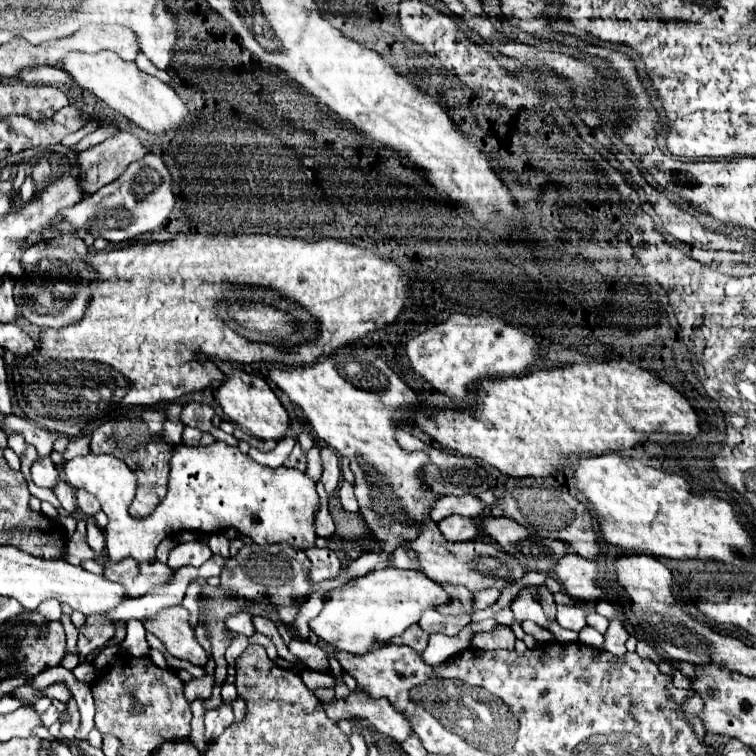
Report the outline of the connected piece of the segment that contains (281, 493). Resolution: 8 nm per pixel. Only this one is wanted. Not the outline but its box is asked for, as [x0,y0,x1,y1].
[64,442,318,562]

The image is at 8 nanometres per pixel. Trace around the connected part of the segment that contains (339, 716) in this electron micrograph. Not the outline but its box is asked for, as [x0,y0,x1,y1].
[320,692,412,742]

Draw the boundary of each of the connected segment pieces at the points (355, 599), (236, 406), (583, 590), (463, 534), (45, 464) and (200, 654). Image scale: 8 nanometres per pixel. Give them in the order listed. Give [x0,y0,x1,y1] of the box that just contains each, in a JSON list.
[[308,566,450,654],[214,360,288,440],[552,554,608,600],[438,516,476,542],[32,456,58,488],[144,606,208,666]]

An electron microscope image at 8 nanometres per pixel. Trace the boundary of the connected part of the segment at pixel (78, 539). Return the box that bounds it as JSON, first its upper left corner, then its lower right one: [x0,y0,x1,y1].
[66,520,94,564]

